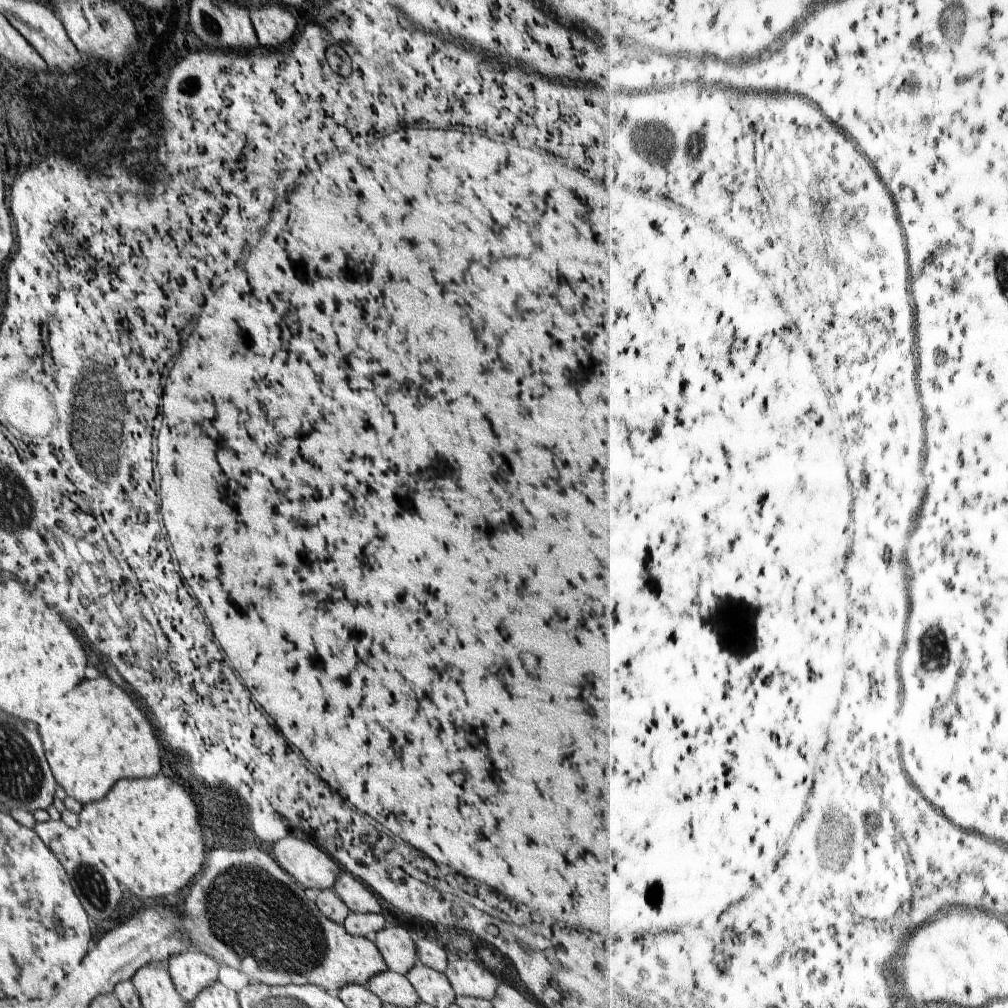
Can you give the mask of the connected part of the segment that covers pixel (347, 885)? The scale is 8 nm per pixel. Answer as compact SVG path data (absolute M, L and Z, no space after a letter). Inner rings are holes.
M348 872L338 874L338 880L333 889L352 913L380 914L380 910L382 910L378 904L378 898L368 892L368 889L362 886L362 882L352 878L352 874L348 874Z

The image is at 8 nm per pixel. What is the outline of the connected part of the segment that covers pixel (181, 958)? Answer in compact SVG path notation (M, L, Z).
M190 948L186 952L172 955L167 968L178 994L191 1003L204 988L218 981L220 963L206 952Z

